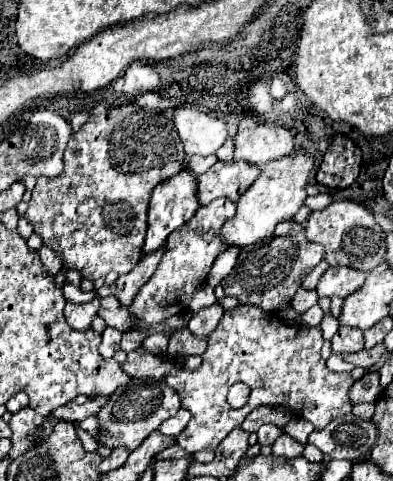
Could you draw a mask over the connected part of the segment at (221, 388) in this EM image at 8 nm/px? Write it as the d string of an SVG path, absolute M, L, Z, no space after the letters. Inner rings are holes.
M238 305L224 313L218 329L208 337L208 351L202 355L202 365L198 369L180 369L168 355L156 357L142 347L128 353L122 369L134 379L164 379L168 387L176 389L182 407L192 415L188 427L176 441L190 453L214 451L214 447L218 447L232 429L242 425L252 409L262 405L282 405L296 417L304 417L314 423L316 429L324 429L332 419L350 413L352 403L348 391L354 385L354 379L348 373L328 371L326 361L320 357L322 345L324 339L320 327L286 325L276 313L268 313L260 307ZM238 381L250 385L252 393L242 409L232 409L226 395Z

